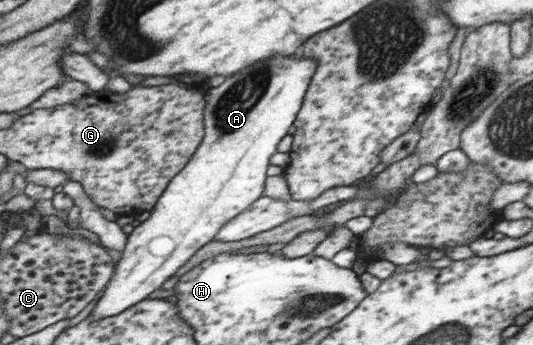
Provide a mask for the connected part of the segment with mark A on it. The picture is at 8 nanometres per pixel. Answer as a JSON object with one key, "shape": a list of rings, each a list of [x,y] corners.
{"shape":[[[273,55],[239,70],[226,78],[223,84],[206,91],[203,140],[183,170],[172,178],[149,218],[128,235],[121,258],[117,262],[117,272],[105,288],[105,295],[97,300],[88,315],[91,321],[117,316],[147,299],[151,292],[161,288],[165,280],[171,278],[181,266],[185,266],[197,250],[213,240],[223,225],[264,195],[270,158],[277,152],[281,139],[289,134],[289,128],[294,126],[315,70],[317,59],[313,57]]]}

